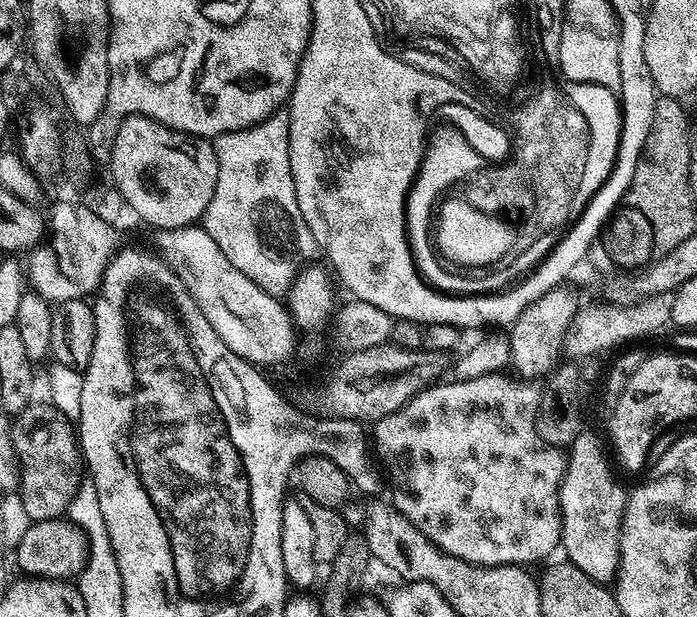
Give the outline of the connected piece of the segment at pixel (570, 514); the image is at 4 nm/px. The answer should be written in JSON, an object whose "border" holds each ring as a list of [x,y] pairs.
{"border":[[[582,430],[574,438],[574,442],[566,452],[566,467],[564,477],[560,483],[560,538],[562,541],[562,552],[565,552],[567,563],[578,566],[578,570],[582,570],[592,580],[598,581],[599,584],[607,585],[616,579],[616,567],[620,564],[620,527],[622,526],[622,518],[624,517],[624,502],[626,499],[626,488],[623,488],[618,481],[612,477],[612,468],[608,465],[608,460],[604,457],[604,448],[600,445],[600,440],[594,433],[588,430]]]}

